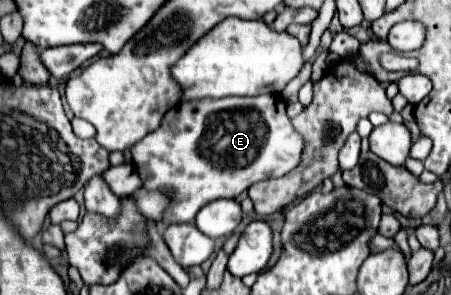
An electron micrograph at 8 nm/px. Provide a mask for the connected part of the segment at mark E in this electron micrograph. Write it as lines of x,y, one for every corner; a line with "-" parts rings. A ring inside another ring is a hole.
261,94
253,98
203,98
183,102
171,108
163,116
161,126
137,142
131,148
131,154
133,168
143,180
143,188
159,190
169,198
169,204
161,218
161,224
169,226
177,222
193,222
195,214
213,200
237,198
255,182
285,176
301,162
303,150
305,138
293,128
291,120
287,118
283,98

